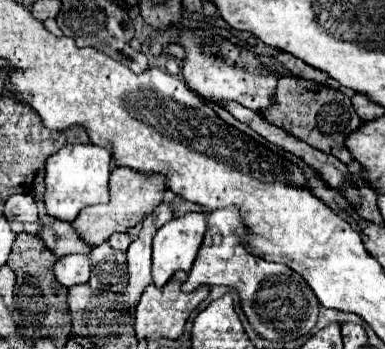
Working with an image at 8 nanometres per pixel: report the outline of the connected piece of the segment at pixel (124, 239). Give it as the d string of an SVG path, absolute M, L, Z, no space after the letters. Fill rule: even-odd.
M114 234L114 236L110 238L110 246L112 246L112 248L118 248L118 250L122 250L122 252L126 252L132 240L134 240L132 234Z

